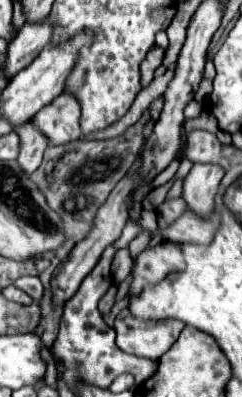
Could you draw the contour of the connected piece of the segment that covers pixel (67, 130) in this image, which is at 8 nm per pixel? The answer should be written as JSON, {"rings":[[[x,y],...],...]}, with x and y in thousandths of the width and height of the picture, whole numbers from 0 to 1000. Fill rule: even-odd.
{"rings":[[[260,227],[211,262],[169,272],[136,297],[136,312],[194,343],[202,363],[277,363],[335,348],[326,322],[326,252]]]}

